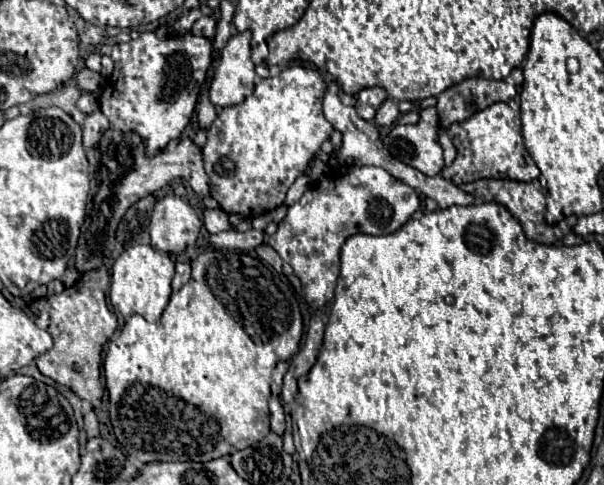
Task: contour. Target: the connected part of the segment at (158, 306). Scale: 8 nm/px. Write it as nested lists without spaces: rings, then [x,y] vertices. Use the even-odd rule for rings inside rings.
[[[151,245],[129,247],[113,263],[109,301],[111,301],[113,309],[119,311],[125,319],[137,313],[147,321],[157,321],[169,303],[173,275],[175,275],[175,263],[169,253],[157,251]]]

